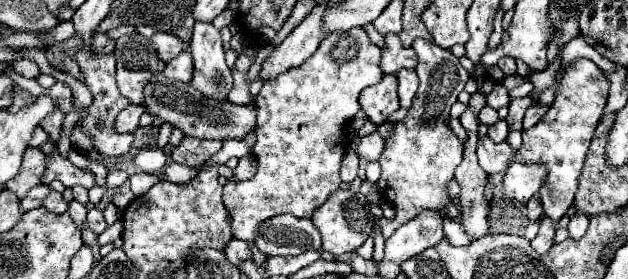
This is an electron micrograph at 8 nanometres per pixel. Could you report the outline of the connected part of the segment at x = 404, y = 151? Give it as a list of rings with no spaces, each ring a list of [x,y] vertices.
[[[417,38],[413,50],[419,60],[415,72],[419,74],[421,84],[407,116],[401,122],[395,122],[391,136],[387,136],[385,150],[379,158],[381,178],[375,182],[381,196],[397,212],[395,220],[379,220],[385,238],[389,238],[401,224],[415,218],[421,210],[441,210],[449,218],[459,216],[459,210],[447,196],[447,184],[453,180],[453,172],[463,160],[463,144],[451,132],[447,120],[449,108],[457,102],[459,92],[469,80],[469,72],[459,64],[459,58],[453,56],[451,50],[443,50],[435,46],[435,42]]]

